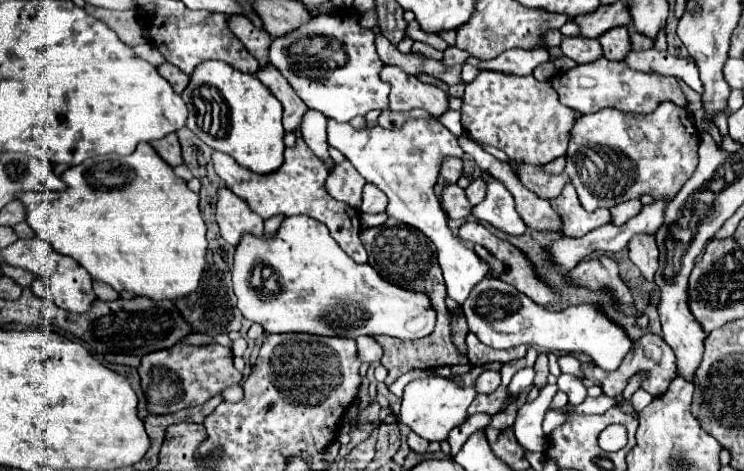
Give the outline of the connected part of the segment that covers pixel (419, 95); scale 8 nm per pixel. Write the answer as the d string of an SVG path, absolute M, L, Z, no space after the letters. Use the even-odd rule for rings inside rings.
M383 66L381 70L381 80L391 84L391 94L389 94L389 108L391 110L413 110L413 108L423 108L427 110L433 118L439 118L447 110L447 94L439 90L433 84L421 82L417 76L411 76L403 72L399 66Z

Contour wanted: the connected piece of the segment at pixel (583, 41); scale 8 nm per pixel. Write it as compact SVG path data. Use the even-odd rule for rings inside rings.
M563 36L561 50L565 56L575 60L577 64L587 64L587 62L593 62L595 58L601 58L601 46L595 38Z

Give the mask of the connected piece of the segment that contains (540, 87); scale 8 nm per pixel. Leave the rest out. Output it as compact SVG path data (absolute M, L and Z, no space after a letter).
M483 70L465 86L461 106L461 124L479 144L495 146L511 160L527 164L547 164L553 158L565 156L575 118L577 112L559 102L549 82L493 70Z

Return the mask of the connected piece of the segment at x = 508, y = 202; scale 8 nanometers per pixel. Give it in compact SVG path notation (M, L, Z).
M487 170L481 172L481 180L487 184L487 196L481 204L477 204L471 210L471 214L477 220L485 220L485 222L505 230L507 234L513 234L513 236L523 234L525 224L515 210L511 192L497 178L493 178Z

